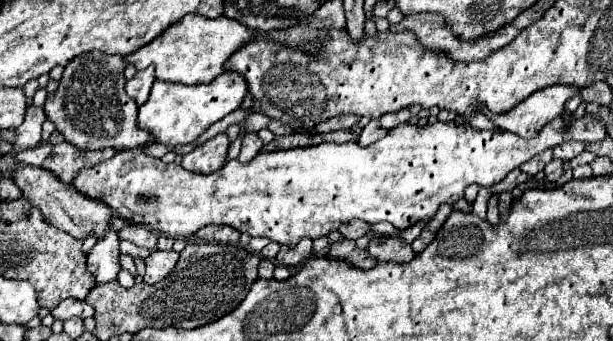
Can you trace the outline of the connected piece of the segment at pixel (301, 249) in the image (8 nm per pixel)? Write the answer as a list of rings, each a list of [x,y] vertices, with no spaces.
[[[303,239],[299,245],[295,247],[283,247],[277,253],[277,263],[279,265],[299,265],[303,261],[307,261],[311,257],[311,239]]]

